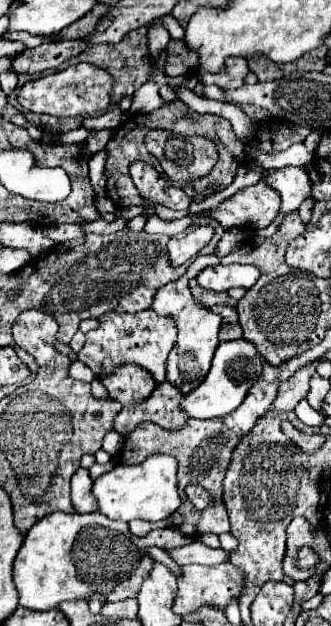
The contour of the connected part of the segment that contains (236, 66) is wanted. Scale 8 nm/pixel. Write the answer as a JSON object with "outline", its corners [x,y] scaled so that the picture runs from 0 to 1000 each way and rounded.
{"outline":[[[692,93],[686,109],[662,118],[631,118],[631,115],[595,115],[595,125],[613,134],[650,134],[668,144],[704,144],[740,134],[740,121],[752,118],[752,105],[740,93]]]}

